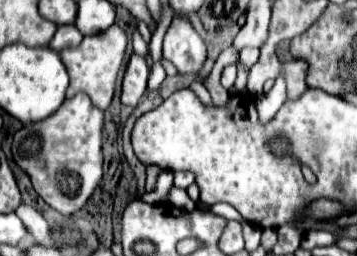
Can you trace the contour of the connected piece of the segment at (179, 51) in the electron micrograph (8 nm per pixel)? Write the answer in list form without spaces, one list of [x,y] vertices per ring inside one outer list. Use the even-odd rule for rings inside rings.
[[[175,16],[163,40],[163,56],[171,60],[179,72],[199,74],[205,54],[205,44],[195,32],[191,20],[185,16]]]

